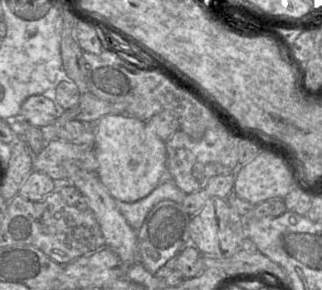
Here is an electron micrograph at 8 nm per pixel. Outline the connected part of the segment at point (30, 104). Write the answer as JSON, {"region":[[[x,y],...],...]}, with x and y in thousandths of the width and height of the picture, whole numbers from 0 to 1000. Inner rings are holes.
{"region":[[[168,310],[87,334],[65,366],[65,400],[121,441],[155,441],[193,379],[168,345]]]}

